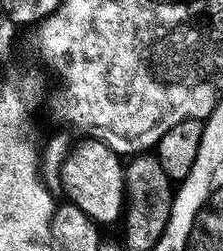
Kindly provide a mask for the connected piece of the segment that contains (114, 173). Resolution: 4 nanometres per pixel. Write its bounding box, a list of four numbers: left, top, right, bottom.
[62,137,127,225]

